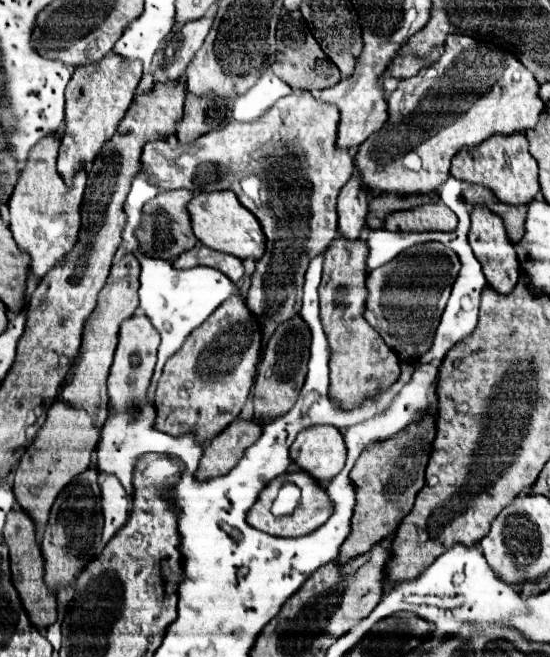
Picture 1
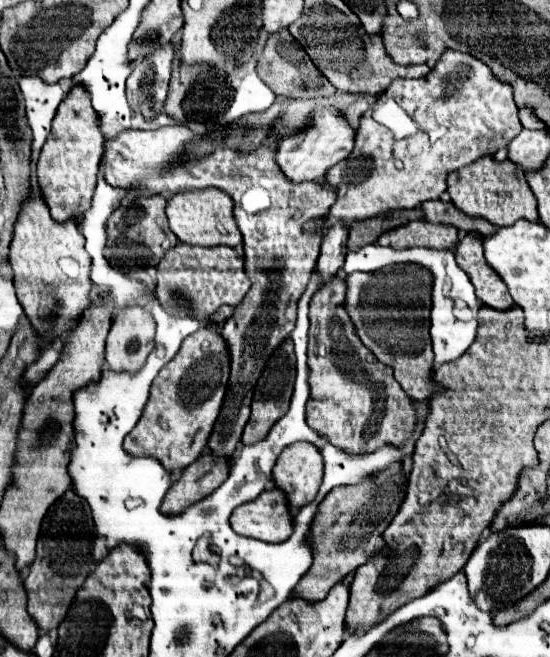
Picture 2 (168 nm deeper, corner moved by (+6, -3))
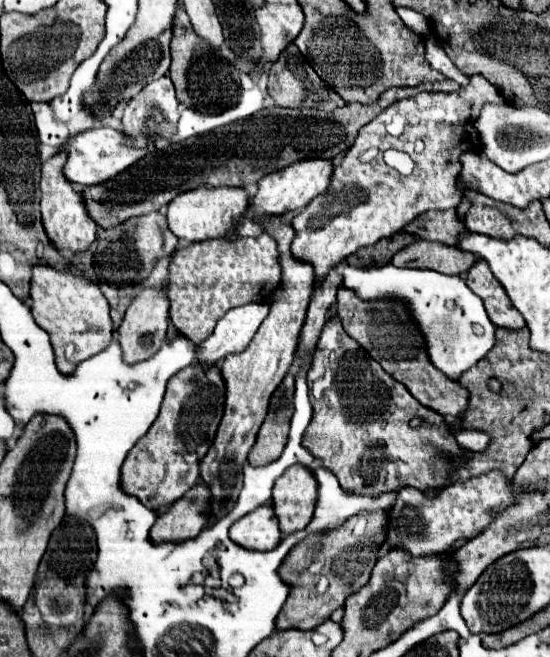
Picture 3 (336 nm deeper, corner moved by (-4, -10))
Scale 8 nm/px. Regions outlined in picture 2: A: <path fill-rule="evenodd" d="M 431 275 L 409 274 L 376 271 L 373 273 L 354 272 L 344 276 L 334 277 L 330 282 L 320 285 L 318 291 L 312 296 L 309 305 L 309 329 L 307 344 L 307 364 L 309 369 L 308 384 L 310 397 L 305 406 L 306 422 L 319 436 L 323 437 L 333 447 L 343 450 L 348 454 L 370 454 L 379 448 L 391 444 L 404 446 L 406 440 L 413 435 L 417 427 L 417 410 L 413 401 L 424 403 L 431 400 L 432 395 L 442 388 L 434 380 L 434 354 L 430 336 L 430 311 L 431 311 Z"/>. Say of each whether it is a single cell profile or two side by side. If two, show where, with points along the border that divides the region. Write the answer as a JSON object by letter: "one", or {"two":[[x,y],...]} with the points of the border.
{"A":{"two":[[342,276],[343,308],[355,333],[361,343],[391,369],[395,380],[413,400]]}}

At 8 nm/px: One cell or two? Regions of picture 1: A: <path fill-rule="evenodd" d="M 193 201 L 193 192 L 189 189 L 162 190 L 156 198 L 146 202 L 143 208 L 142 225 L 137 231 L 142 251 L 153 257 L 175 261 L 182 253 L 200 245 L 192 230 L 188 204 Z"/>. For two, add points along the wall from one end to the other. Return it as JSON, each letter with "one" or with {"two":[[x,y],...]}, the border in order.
{"A":"one"}

